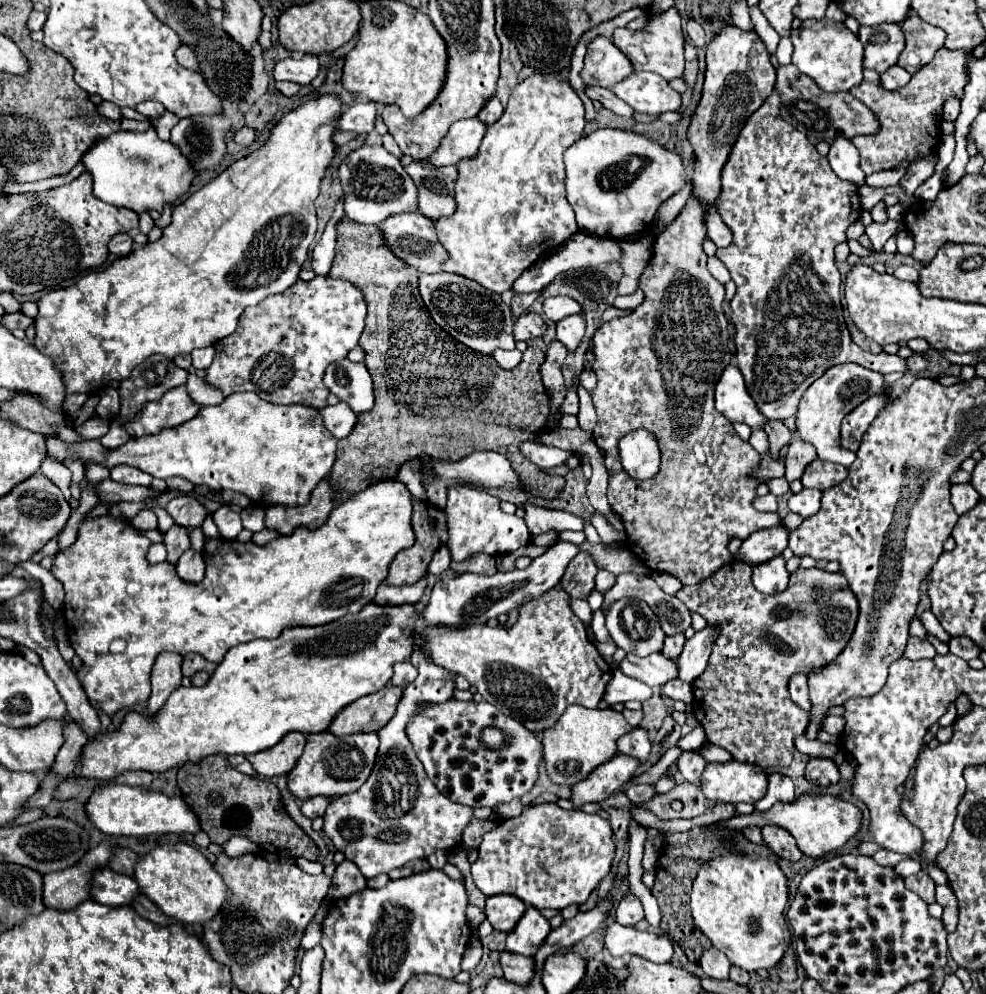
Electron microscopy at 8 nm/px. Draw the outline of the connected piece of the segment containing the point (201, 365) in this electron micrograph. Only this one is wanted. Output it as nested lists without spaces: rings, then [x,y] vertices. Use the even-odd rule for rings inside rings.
[[[213,346],[195,350],[195,352],[191,354],[191,356],[193,356],[193,368],[195,368],[195,370],[207,370],[207,368],[209,368],[209,364],[213,362],[213,354],[215,354]]]

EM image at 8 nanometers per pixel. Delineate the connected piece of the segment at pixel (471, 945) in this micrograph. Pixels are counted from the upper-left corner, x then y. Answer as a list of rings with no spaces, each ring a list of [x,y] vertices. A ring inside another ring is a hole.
[[[472,938],[468,943],[465,954],[461,960],[461,969],[471,972],[479,964],[483,953],[483,948],[479,940]]]

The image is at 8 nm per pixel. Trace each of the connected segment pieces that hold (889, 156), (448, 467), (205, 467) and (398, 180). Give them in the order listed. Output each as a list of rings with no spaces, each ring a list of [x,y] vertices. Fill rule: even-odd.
[[[941,48],[925,68],[917,70],[907,86],[893,92],[879,84],[877,72],[865,70],[861,86],[853,88],[851,94],[871,108],[871,112],[875,112],[875,118],[879,120],[879,132],[871,136],[853,136],[851,140],[861,152],[861,170],[865,174],[873,174],[881,170],[893,170],[905,160],[915,162],[933,156],[941,146],[939,122],[943,120],[943,106],[949,98],[963,98],[963,88],[967,84],[965,72],[965,50],[947,48]]]
[[[473,452],[467,458],[459,460],[459,462],[439,462],[433,460],[433,470],[439,476],[439,480],[429,482],[423,478],[423,486],[427,490],[427,496],[433,504],[437,504],[439,508],[443,508],[445,502],[445,494],[451,486],[455,484],[467,484],[467,486],[477,486],[477,488],[503,488],[503,490],[519,490],[519,492],[527,492],[519,480],[519,476],[515,476],[509,460],[497,452]]]
[[[255,392],[231,394],[219,406],[203,406],[193,420],[177,428],[167,428],[155,436],[131,438],[127,444],[115,450],[103,448],[99,440],[71,444],[57,436],[47,438],[47,458],[53,458],[61,464],[65,460],[79,458],[83,464],[97,462],[107,468],[127,464],[163,480],[171,476],[183,476],[195,486],[205,484],[209,486],[209,490],[233,490],[233,492],[245,494],[253,504],[263,508],[307,504],[313,488],[323,478],[329,476],[331,466],[335,462],[335,454],[337,454],[337,438],[325,428],[321,412],[317,408],[307,408],[303,404],[277,406],[261,400]]]
[[[365,144],[353,150],[339,166],[339,180],[345,216],[353,222],[375,226],[393,214],[417,212],[417,188],[411,176],[403,170],[399,158],[389,154],[383,146]]]

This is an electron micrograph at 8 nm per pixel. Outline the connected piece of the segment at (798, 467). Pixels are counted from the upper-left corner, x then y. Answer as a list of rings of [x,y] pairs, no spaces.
[[[791,440],[789,442],[789,448],[787,448],[787,454],[785,454],[785,478],[791,482],[791,480],[799,480],[805,466],[809,462],[813,462],[817,458],[817,452],[815,448],[811,448],[811,444],[807,444],[805,440]]]

